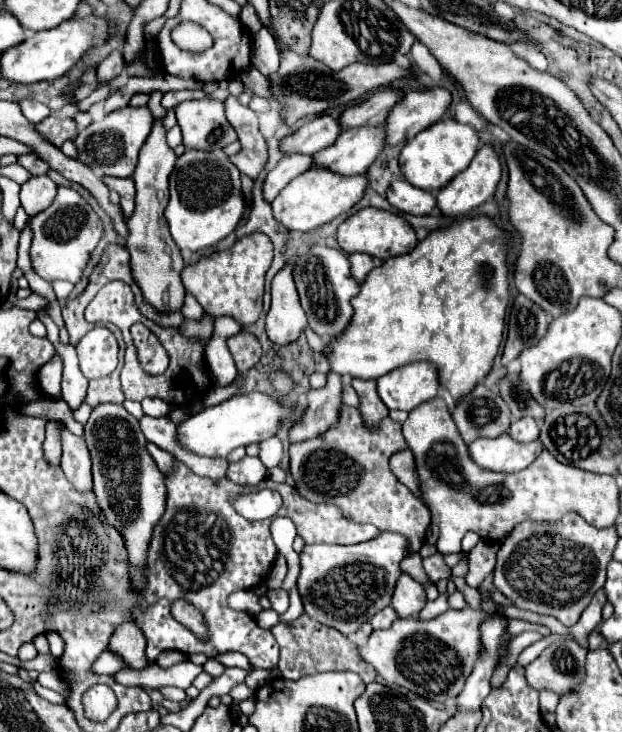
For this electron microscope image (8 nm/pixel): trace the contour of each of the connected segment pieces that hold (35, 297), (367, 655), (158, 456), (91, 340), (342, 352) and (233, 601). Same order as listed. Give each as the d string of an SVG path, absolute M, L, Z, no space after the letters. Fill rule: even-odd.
M31 294L25 300L17 300L19 308L29 308L29 310L35 310L35 312L39 312L41 308L47 308L47 304L49 304L47 298L41 298L39 294Z
M473 608L447 610L427 622L417 618L397 618L391 628L375 630L369 636L367 646L359 648L359 654L383 680L399 684L425 700L443 704L463 690L463 684L473 670L481 646L479 624L483 618L485 614Z
M147 442L147 450L151 452L151 458L155 460L155 464L161 468L161 472L163 474L167 474L171 468L173 468L173 456L169 454L169 452L165 452L165 450L161 450L161 448L157 448L155 444L151 444L151 442Z
M95 326L91 332L87 332L77 342L75 350L79 356L79 370L89 380L107 376L117 367L119 352L117 339L103 326Z
M481 214L437 228L411 252L385 260L383 266L369 272L367 280L361 284L361 292L351 300L355 314L345 334L329 342L331 354L327 360L331 370L337 370L337 374L347 372L341 376L375 380L393 368L425 360L437 366L441 384L455 400L469 394L491 370L501 344L509 304L509 250L511 234L499 228L489 216Z
M239 590L229 596L231 610L247 612L247 614L259 614L263 608L259 604L259 596L253 590Z

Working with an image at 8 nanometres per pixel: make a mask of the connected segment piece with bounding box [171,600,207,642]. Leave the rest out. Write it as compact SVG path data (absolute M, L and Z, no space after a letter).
M177 600L171 606L171 614L179 624L189 628L199 640L203 640L203 642L207 640L207 624L205 624L203 612L197 610L193 604L189 604L187 600Z

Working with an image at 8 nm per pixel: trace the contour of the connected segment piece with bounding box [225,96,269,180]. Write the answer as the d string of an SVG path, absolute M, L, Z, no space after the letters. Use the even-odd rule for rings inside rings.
M231 96L225 102L225 110L227 110L227 120L235 128L241 142L241 150L231 156L231 162L235 162L235 166L239 166L243 174L255 180L259 172L265 168L269 158L267 142L259 132L259 120L255 112L249 110L247 106L241 106L235 96Z

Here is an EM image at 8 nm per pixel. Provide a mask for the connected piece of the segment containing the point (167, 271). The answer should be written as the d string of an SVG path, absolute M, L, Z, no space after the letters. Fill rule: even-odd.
M155 120L151 136L141 148L139 164L133 174L133 182L137 186L137 200L135 200L135 212L127 220L129 226L127 250L131 254L131 268L135 280L143 290L145 300L153 304L157 310L179 310L183 306L183 296L185 296L181 284L181 270L185 262L167 230L167 220L163 216L163 210L169 202L169 174L173 166L175 166L175 154L165 142L165 128L161 120Z

